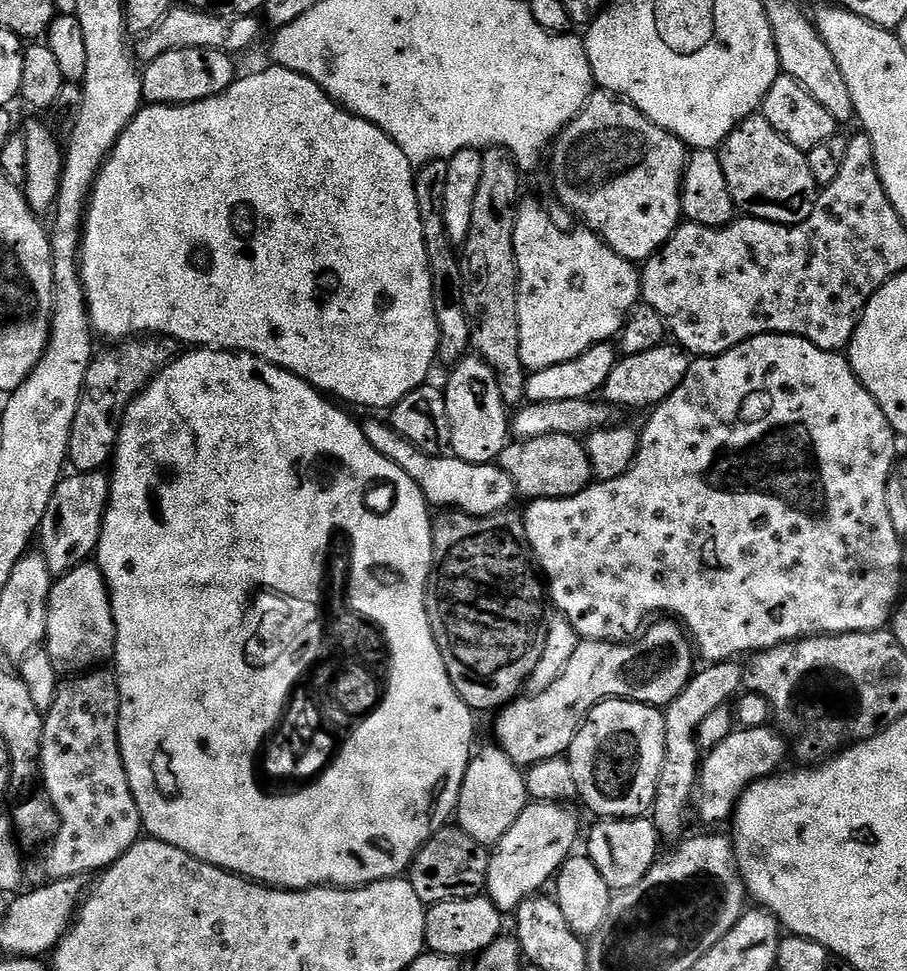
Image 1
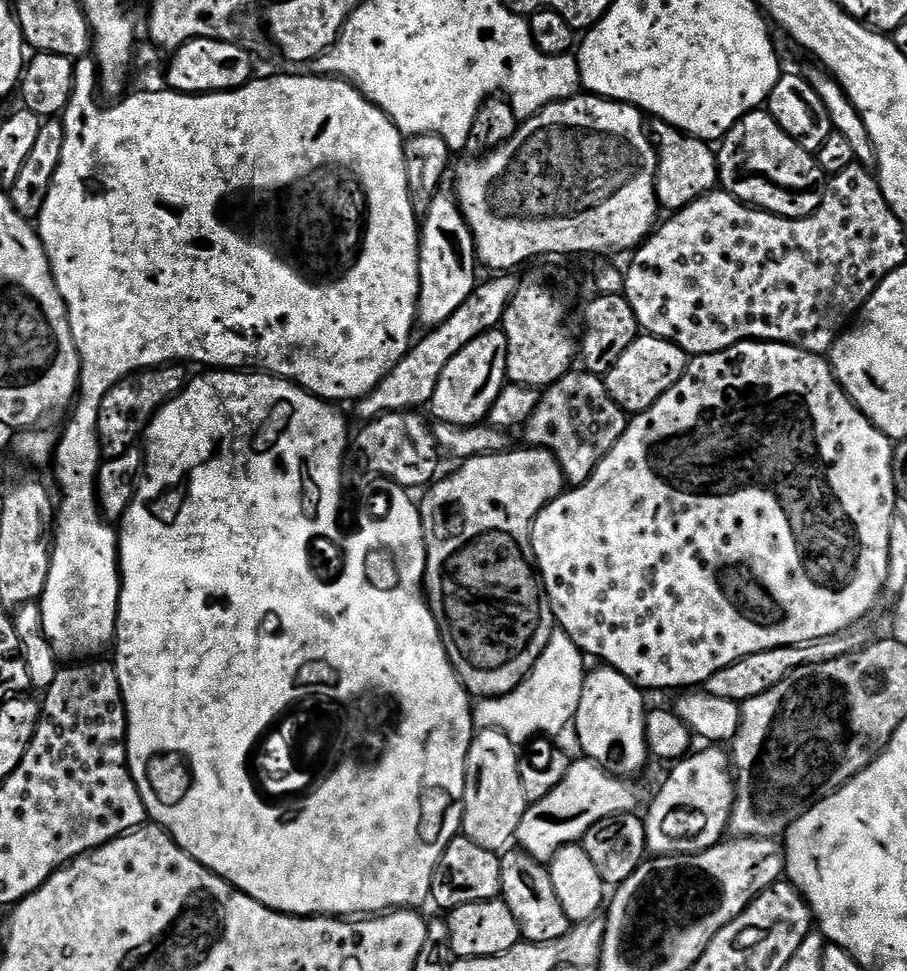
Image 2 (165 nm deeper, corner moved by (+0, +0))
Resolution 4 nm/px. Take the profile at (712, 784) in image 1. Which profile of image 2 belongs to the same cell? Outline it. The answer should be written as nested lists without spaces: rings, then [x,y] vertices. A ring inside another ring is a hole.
[[[704,746],[704,749],[693,751],[683,760],[671,765],[672,773],[664,780],[664,785],[656,792],[648,816],[643,817],[646,830],[646,846],[652,856],[689,856],[695,852],[705,852],[725,839],[728,832],[730,814],[736,797],[736,777],[732,766],[731,755],[720,746]]]

